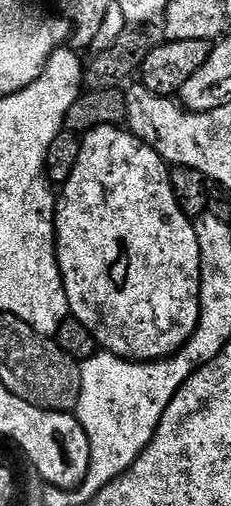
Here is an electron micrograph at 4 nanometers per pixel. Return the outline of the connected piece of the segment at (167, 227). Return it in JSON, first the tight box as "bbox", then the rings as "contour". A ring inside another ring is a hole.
{"bbox":[54,126,200,363],"contour":[[[121,126],[92,129],[82,136],[80,157],[76,161],[76,169],[72,169],[72,177],[61,184],[60,194],[56,199],[54,212],[54,232],[58,246],[58,268],[64,281],[64,293],[68,297],[70,314],[84,325],[96,337],[99,348],[110,351],[122,359],[133,359],[135,363],[152,363],[156,359],[166,359],[174,355],[196,333],[196,325],[200,321],[200,241],[196,241],[196,229],[191,216],[180,209],[176,193],[170,180],[171,168],[165,159],[140,141],[128,129]]]}

